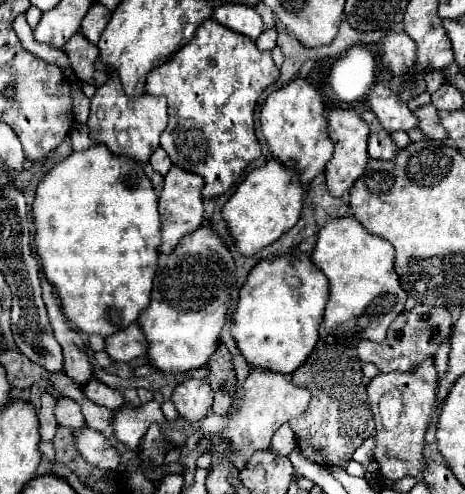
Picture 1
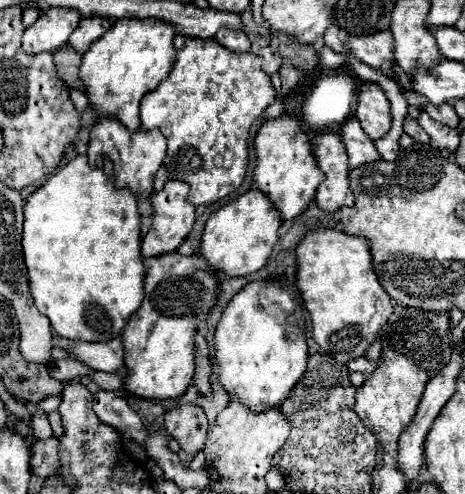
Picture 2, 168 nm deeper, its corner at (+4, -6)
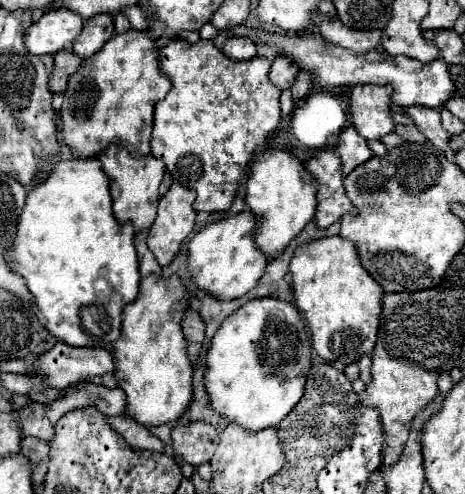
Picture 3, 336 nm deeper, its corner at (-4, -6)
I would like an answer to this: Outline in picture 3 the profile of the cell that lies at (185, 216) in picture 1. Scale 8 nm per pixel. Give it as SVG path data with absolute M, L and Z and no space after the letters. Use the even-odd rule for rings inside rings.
M174 183L170 191L158 201L158 215L148 231L146 243L160 267L168 265L178 255L184 239L194 229L194 199L196 193L192 189Z

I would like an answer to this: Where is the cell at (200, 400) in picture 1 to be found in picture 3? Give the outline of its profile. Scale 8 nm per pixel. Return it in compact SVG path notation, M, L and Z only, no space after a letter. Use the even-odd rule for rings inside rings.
M202 421L182 425L172 431L174 455L194 467L208 463L212 459L218 447L218 441L220 441L218 431L212 425Z

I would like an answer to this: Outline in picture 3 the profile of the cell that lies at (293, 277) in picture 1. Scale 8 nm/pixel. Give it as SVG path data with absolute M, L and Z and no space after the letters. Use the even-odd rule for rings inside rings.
M272 297L248 301L222 323L206 353L204 387L208 391L208 405L222 419L226 419L228 423L236 423L246 431L276 427L304 395L306 373L312 367L310 351L312 349L306 335L306 323L292 303Z

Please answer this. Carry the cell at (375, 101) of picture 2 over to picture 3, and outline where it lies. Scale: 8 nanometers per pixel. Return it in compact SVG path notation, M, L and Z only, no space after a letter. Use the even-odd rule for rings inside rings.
M354 85L348 87L348 113L352 125L364 137L380 139L382 135L392 133L392 113L390 113L390 85Z

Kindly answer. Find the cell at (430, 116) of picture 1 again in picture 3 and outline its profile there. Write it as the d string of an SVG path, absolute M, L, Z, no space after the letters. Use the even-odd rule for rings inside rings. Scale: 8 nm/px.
M394 113L394 115L392 115L392 121L396 123L394 131L396 131L404 141L408 141L408 143L424 143L424 141L426 141L424 135L416 129L416 125L414 125L406 115Z

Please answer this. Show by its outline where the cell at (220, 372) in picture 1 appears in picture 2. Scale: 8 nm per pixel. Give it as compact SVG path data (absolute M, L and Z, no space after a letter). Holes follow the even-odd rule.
M196 335L196 373L194 373L194 385L204 397L212 397L212 363L210 363L210 345L202 335Z

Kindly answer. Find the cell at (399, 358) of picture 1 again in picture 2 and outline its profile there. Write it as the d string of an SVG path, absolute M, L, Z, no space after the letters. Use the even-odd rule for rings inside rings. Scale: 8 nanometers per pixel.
M356 357L356 359L352 359L352 361L348 363L350 373L352 373L352 371L360 371L360 373L372 373L376 367L378 367L378 363L376 363L376 361L372 361L372 359L368 359L368 357Z

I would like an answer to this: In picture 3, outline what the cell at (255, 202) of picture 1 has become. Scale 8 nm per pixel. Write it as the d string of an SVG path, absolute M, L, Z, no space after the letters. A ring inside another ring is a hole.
M244 211L234 217L226 217L222 221L202 227L190 239L188 269L198 289L202 289L214 299L232 301L256 287L258 279L264 275L268 259L254 243L254 227L256 227L256 219L252 219L250 211Z

